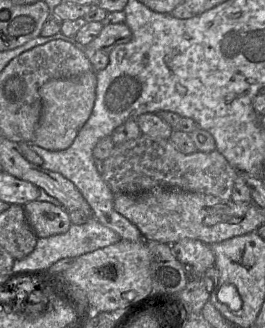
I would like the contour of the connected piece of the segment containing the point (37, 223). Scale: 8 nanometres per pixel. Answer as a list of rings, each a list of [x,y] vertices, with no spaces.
[[[35,200],[25,204],[23,209],[38,238],[65,233],[72,224],[68,211],[49,202]]]

